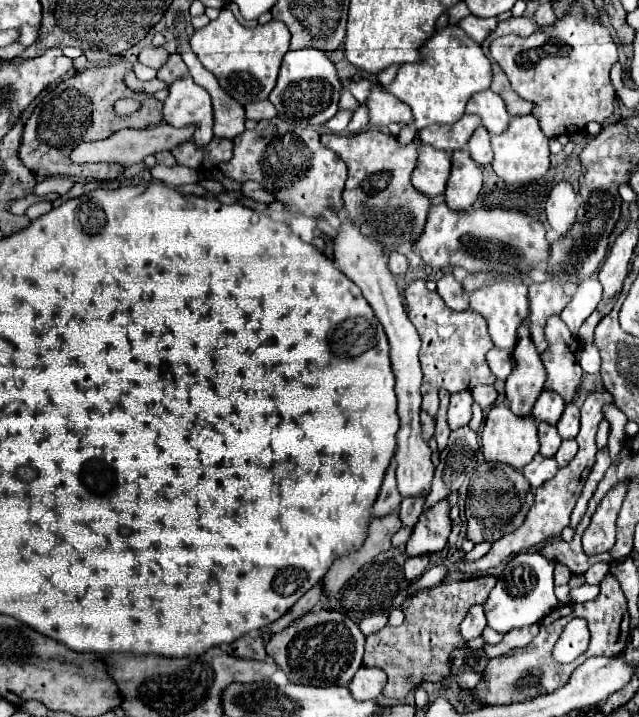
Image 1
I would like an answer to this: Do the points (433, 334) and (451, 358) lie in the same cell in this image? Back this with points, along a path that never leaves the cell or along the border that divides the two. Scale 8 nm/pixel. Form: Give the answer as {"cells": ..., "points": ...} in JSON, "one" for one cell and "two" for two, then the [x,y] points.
{"cells":"one","points":[[444,347]]}

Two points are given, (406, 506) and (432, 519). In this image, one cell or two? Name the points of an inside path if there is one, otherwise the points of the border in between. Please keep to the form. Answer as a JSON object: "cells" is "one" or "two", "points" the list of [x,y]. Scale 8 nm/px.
{"cells":"two","points":[[413,528],[417,525],[417,522],[419,521],[419,518],[421,517],[421,514],[424,511]]}

